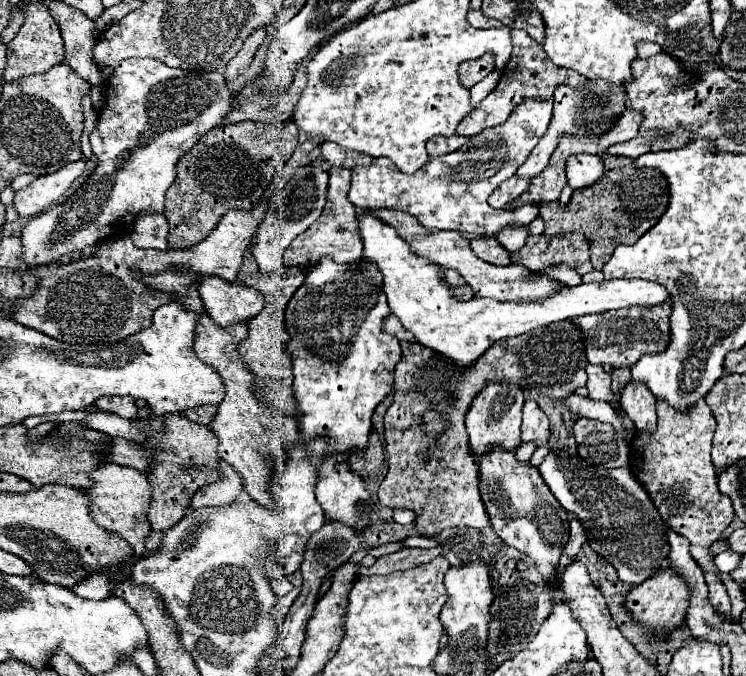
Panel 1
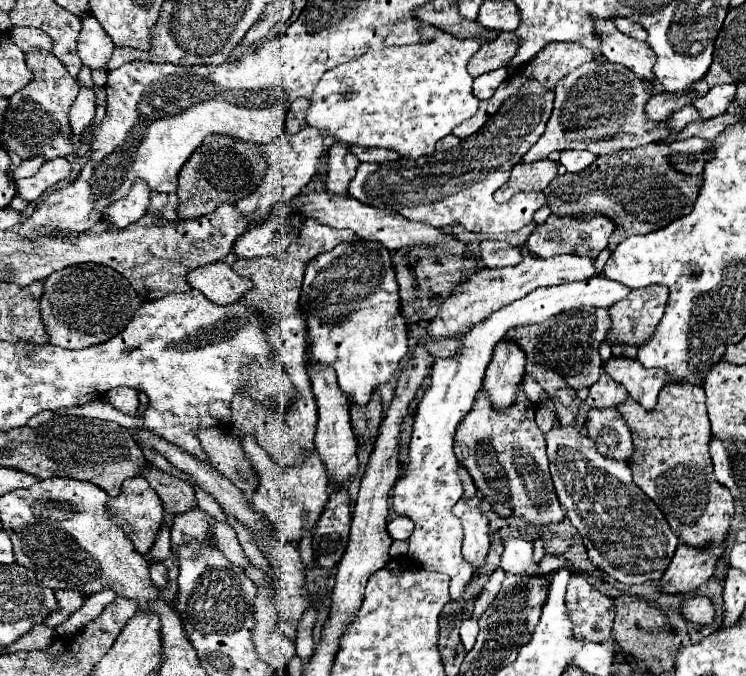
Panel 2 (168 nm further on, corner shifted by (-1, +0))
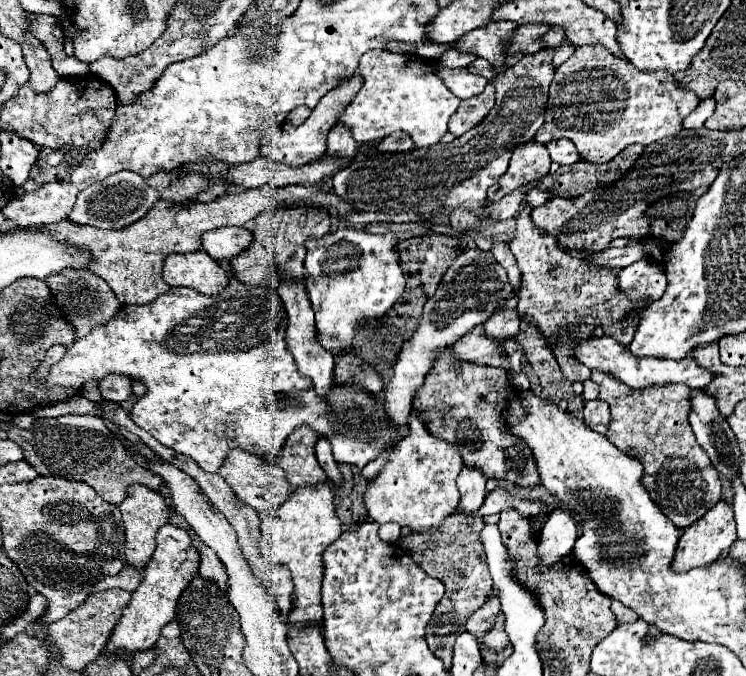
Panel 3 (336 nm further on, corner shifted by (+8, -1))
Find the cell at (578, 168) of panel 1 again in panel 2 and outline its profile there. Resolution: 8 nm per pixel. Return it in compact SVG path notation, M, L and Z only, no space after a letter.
M566 149L560 153L560 163L566 167L566 171L570 173L576 173L576 171L582 171L586 169L596 157L588 151L572 151L572 149Z

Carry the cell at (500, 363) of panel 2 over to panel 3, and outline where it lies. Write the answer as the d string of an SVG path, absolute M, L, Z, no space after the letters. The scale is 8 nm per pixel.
M505 310L503 314L495 312L485 322L485 336L497 344L503 344L503 340L515 338L515 334L519 332L519 326L521 326L521 320L515 310Z

